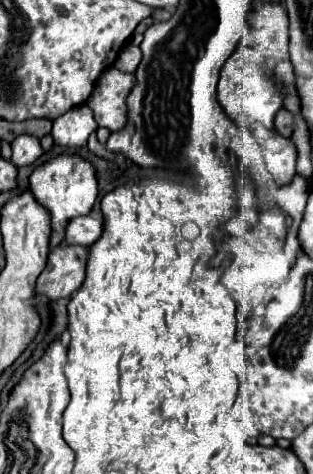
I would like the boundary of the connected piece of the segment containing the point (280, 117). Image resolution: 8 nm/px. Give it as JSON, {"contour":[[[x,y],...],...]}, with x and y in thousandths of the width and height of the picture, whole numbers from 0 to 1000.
{"contour":[[[891,232],[885,245],[879,245],[879,274],[885,274],[898,287],[923,291],[930,278],[936,278],[936,253],[942,253],[936,241],[923,241],[917,232]]]}

